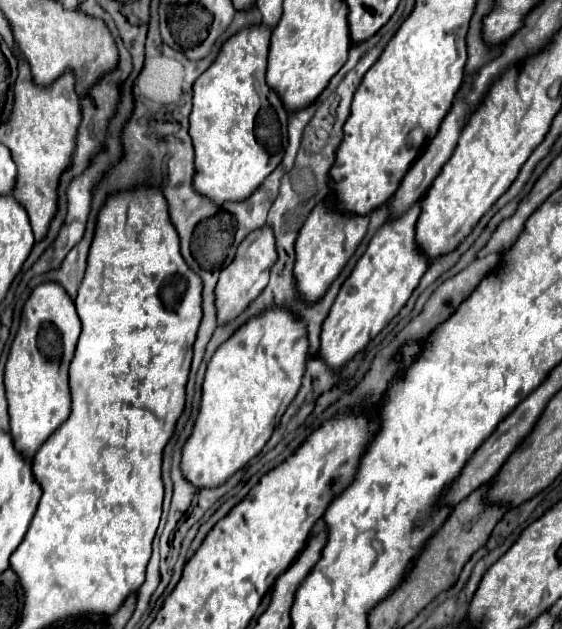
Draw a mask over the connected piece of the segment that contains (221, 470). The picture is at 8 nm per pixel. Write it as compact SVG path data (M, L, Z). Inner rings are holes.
M272 307L252 317L216 349L202 385L200 415L182 453L188 481L222 485L262 451L302 385L306 359L306 323L284 307Z

